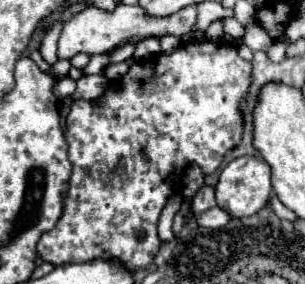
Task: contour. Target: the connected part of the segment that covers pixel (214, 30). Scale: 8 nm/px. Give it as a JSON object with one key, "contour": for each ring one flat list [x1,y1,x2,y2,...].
{"contour":[[222,19,213,22,205,32,205,37,213,42,218,42,225,37,224,23]]}

